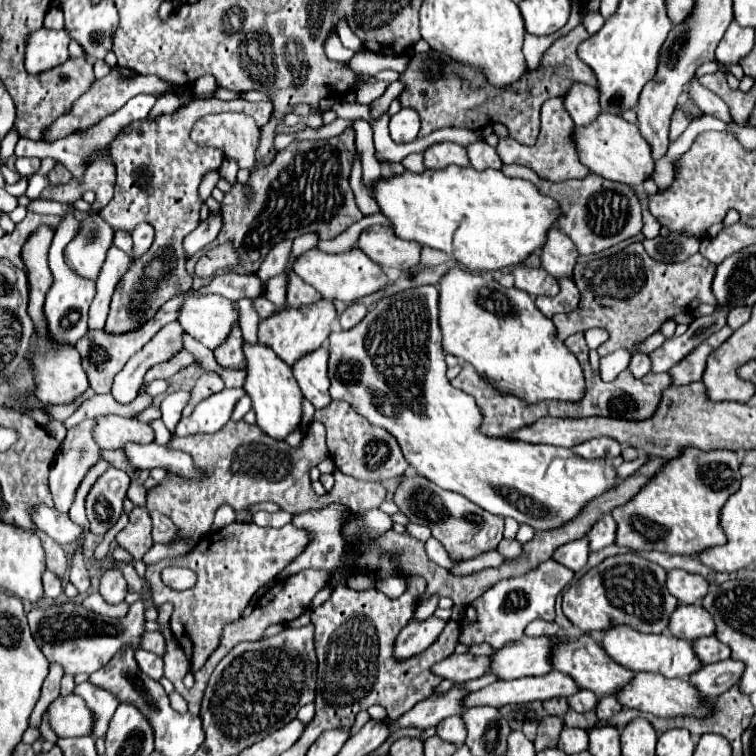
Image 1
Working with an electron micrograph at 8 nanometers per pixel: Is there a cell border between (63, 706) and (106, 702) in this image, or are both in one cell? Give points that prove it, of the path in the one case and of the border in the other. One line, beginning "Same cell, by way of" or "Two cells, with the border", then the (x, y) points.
Two cells, with the border (74, 692), (75, 694), (78, 694), (80, 697), (82, 697), (82, 699), (86, 701), (87, 706), (94, 712), (96, 718), (94, 736)

